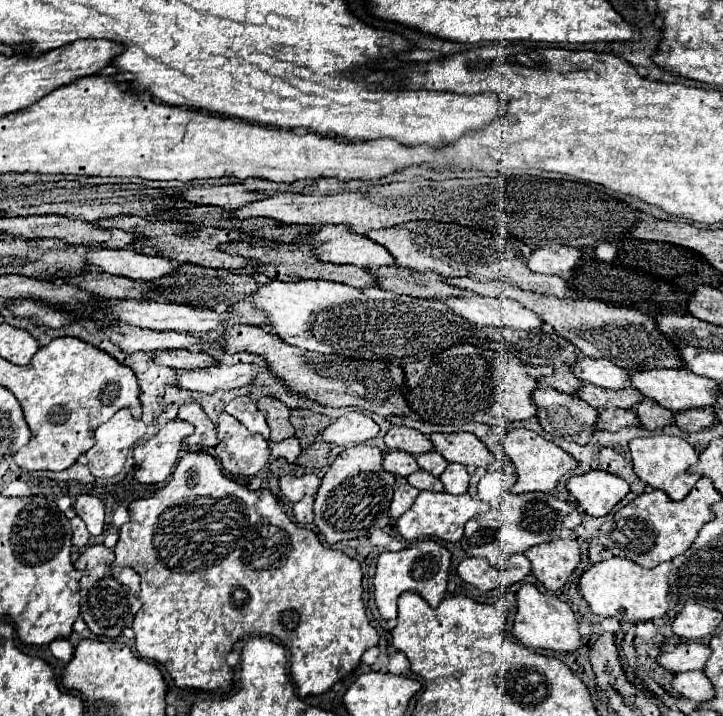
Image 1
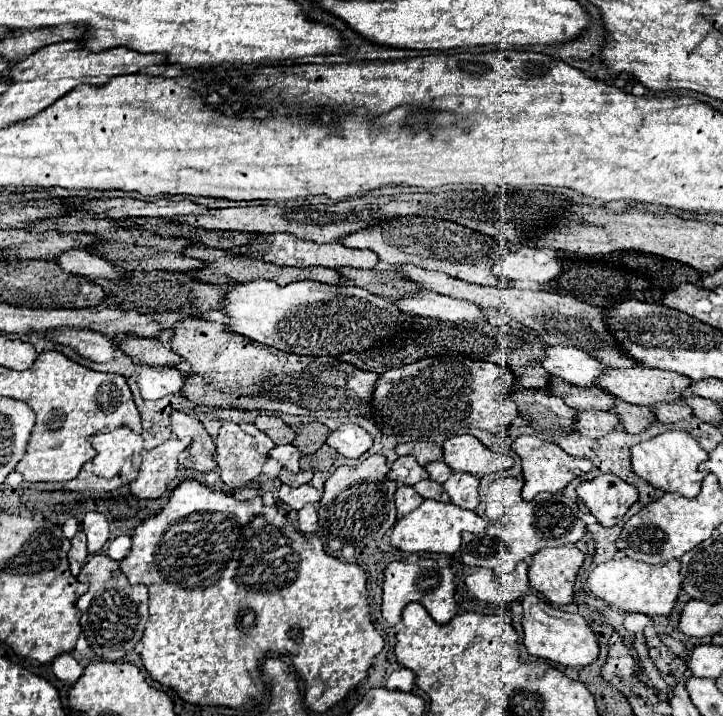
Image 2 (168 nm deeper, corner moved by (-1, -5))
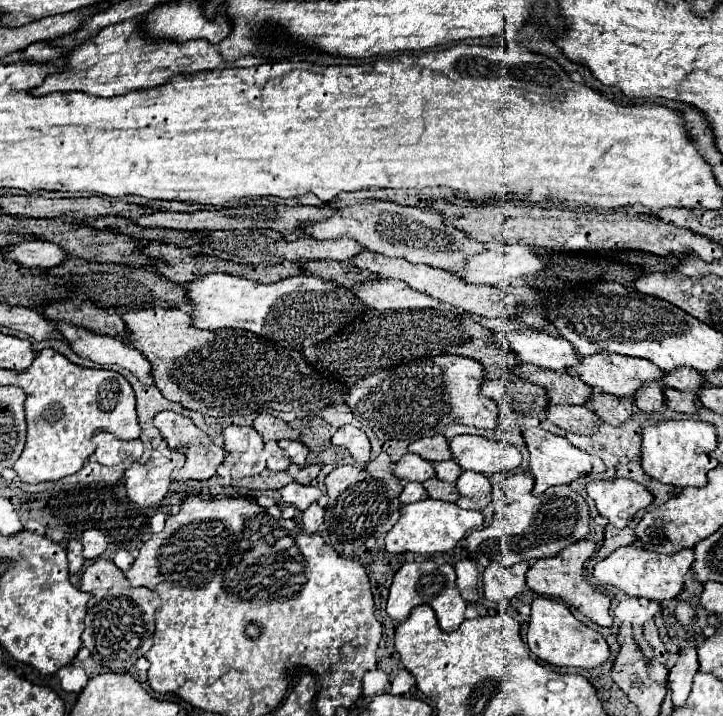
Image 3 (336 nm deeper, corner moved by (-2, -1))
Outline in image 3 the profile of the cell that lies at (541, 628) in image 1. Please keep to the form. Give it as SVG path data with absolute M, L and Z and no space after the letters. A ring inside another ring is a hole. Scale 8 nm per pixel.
M538 597L532 603L532 615L530 615L530 625L528 625L528 647L530 651L540 659L550 665L558 667L578 667L578 669L594 669L606 663L610 657L610 647L606 639L596 633L592 627L582 625L570 609L554 599Z

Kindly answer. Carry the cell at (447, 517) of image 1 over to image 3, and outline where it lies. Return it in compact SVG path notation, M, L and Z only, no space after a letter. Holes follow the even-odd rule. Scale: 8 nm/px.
M424 499L418 503L402 505L400 519L386 535L386 551L390 553L444 553L456 547L456 543L464 537L464 533L482 527L484 515L480 511L460 509L456 503Z

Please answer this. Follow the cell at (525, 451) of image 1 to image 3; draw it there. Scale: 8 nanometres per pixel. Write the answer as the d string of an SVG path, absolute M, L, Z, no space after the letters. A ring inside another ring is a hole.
M526 429L522 435L524 435L528 451L530 451L530 473L536 479L536 485L534 485L536 495L542 495L552 485L572 483L578 477L584 477L592 471L592 455L576 449L564 437L556 437L544 429Z

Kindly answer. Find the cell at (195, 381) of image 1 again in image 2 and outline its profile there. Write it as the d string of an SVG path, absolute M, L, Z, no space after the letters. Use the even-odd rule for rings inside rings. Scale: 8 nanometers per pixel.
M137 365L137 381L143 399L159 399L165 395L181 393L187 377L179 373L175 367L149 367Z

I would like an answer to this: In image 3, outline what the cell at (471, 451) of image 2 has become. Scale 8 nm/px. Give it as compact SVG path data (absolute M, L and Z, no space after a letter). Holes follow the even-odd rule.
M458 435L450 439L454 461L466 471L492 475L498 471L512 471L520 465L522 455L510 443L490 441L474 435Z

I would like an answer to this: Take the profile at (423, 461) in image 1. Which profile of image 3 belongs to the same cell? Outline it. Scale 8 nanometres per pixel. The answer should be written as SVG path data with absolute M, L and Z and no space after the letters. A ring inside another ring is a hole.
M454 459L440 461L440 463L434 465L434 469L436 469L436 477L440 481L448 481L448 483L454 483L460 477L460 473L462 473L462 467Z

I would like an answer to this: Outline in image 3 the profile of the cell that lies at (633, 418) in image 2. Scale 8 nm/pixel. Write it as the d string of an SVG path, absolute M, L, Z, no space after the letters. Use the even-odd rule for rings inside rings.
M592 393L586 405L608 425L622 425L630 413L636 413L636 407L630 397L616 397L608 393Z

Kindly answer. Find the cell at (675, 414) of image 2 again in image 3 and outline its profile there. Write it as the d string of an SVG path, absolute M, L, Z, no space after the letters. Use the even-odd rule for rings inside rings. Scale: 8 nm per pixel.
M644 383L644 387L634 395L634 403L644 413L656 413L664 405L662 387L658 383Z

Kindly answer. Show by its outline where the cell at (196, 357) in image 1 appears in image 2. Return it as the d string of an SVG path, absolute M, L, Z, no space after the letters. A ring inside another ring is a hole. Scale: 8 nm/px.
M115 337L113 339L125 355L129 355L137 363L175 367L179 363L179 355L175 355L169 347L159 339L141 339L141 337Z

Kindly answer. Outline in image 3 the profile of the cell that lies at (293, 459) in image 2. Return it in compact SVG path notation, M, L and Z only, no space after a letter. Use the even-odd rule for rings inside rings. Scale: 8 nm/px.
M280 441L278 443L286 453L288 453L288 457L292 459L292 463L296 463L296 465L300 465L300 467L304 467L306 465L306 455L308 455L308 447L302 443L302 441Z

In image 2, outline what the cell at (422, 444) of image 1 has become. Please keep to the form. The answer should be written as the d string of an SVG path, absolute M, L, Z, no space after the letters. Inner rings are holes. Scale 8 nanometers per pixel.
M411 441L411 443L401 443L397 445L397 455L413 455L421 465L427 465L431 461L441 461L443 451L439 445L429 443L429 441Z

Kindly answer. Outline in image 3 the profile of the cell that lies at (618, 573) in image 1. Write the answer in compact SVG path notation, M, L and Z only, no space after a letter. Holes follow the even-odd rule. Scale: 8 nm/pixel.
M628 545L628 547L616 549L612 555L602 559L594 567L594 577L600 583L614 585L614 587L626 591L632 597L666 601L666 599L674 599L680 593L680 589L684 587L684 577L690 571L692 561L694 561L692 549L682 549L680 553L662 555L662 553L652 553L652 551Z

